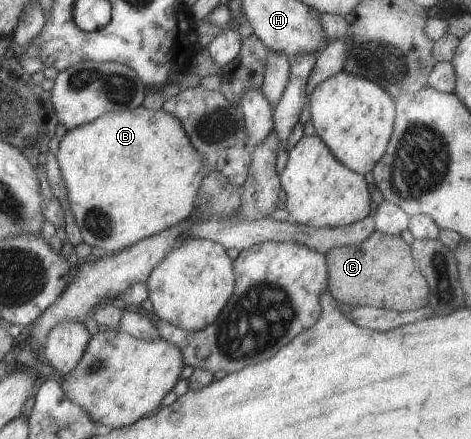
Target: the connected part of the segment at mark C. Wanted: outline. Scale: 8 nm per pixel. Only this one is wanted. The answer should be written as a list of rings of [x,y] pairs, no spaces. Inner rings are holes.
[[[375,230],[364,240],[352,246],[339,246],[325,254],[328,269],[327,290],[342,307],[372,306],[394,312],[413,311],[427,306],[428,285],[411,255],[411,248],[401,236],[390,236]]]

